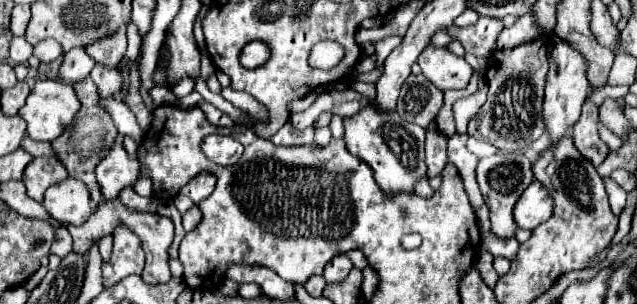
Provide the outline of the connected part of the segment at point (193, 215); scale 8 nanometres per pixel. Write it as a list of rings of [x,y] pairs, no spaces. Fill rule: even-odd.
[[[194,204],[184,216],[182,216],[182,224],[184,224],[184,230],[186,232],[190,232],[190,230],[194,230],[196,228],[196,224],[202,220],[202,212],[200,212],[200,208]]]

